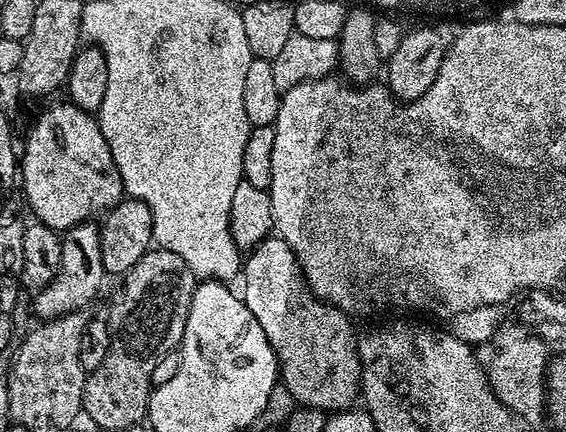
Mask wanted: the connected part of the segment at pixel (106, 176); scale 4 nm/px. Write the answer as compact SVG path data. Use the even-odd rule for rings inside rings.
M62 104L49 106L28 131L27 142L21 145L21 193L26 208L31 208L34 220L56 231L98 218L125 197L121 171L113 163L113 151L109 151L109 143L101 135L98 120L81 111L81 107Z

